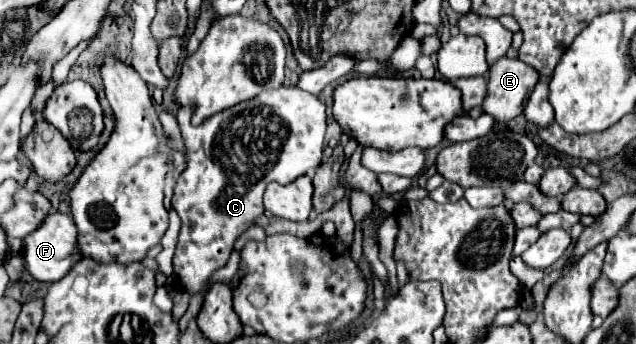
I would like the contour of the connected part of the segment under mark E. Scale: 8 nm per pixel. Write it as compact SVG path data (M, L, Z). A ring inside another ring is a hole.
M503 56L489 70L489 94L483 110L497 122L507 122L519 116L525 108L525 98L539 82L539 72L517 58Z

